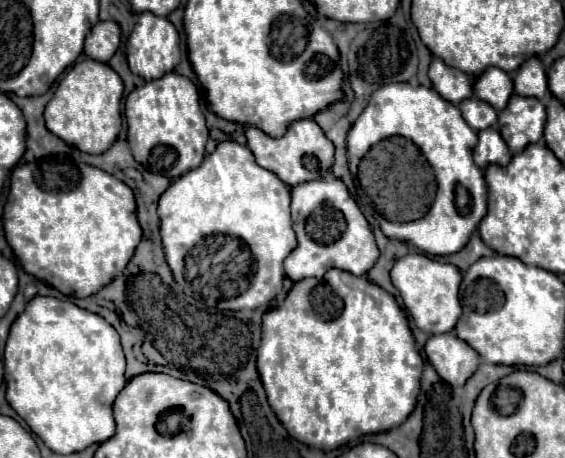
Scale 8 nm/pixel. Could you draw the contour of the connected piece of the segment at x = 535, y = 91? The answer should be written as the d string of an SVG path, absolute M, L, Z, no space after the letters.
M537 57L527 59L527 63L523 63L523 67L517 69L513 83L517 95L543 99L543 95L547 93L547 75L541 61Z

